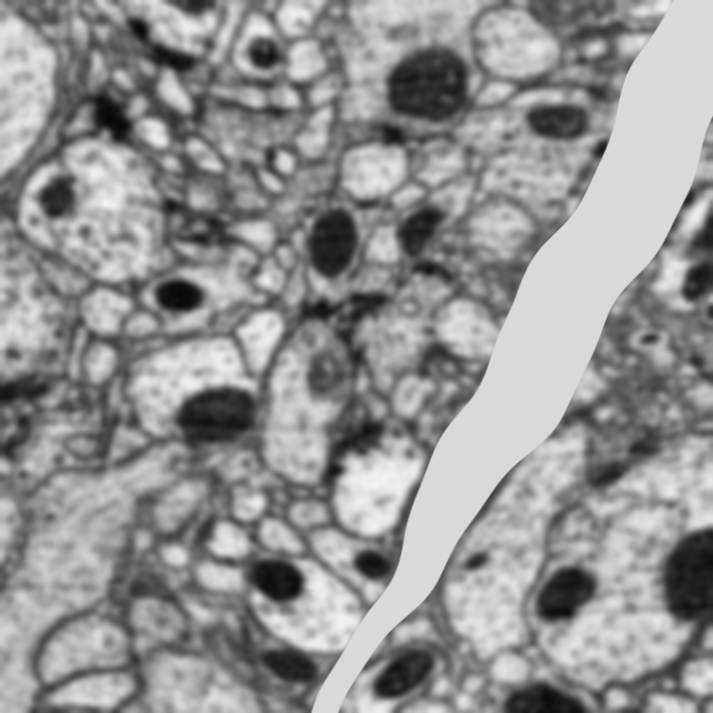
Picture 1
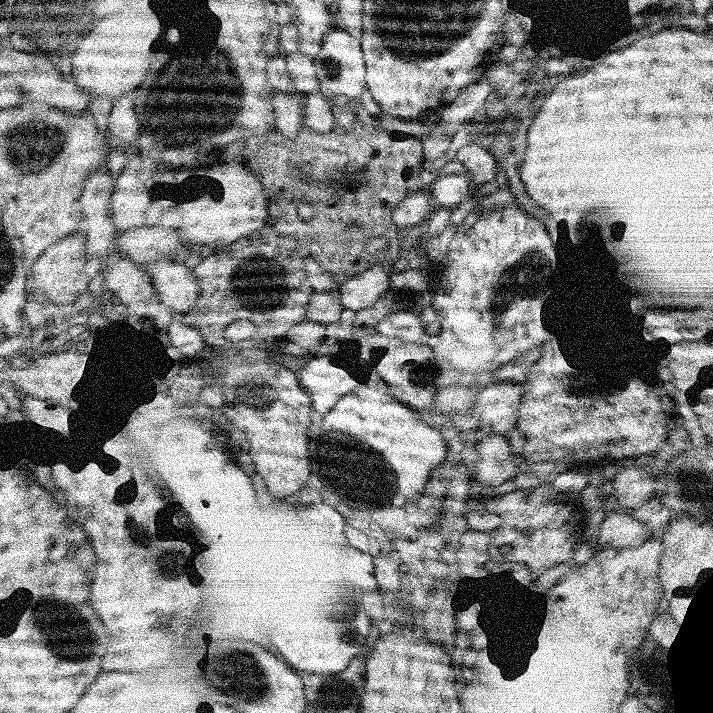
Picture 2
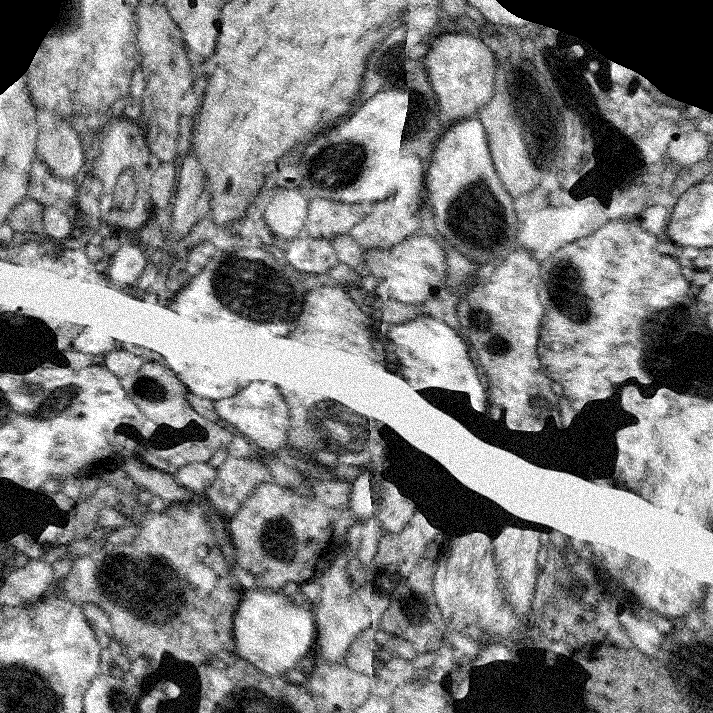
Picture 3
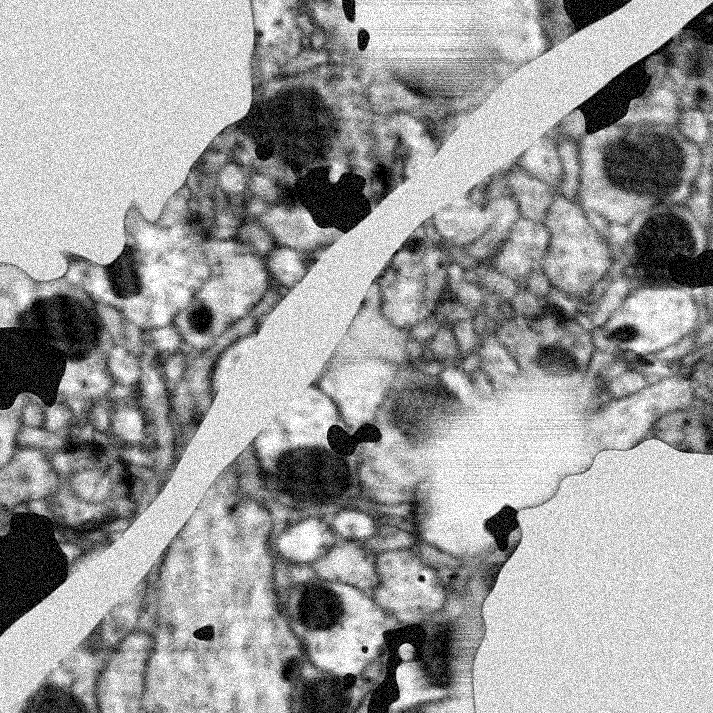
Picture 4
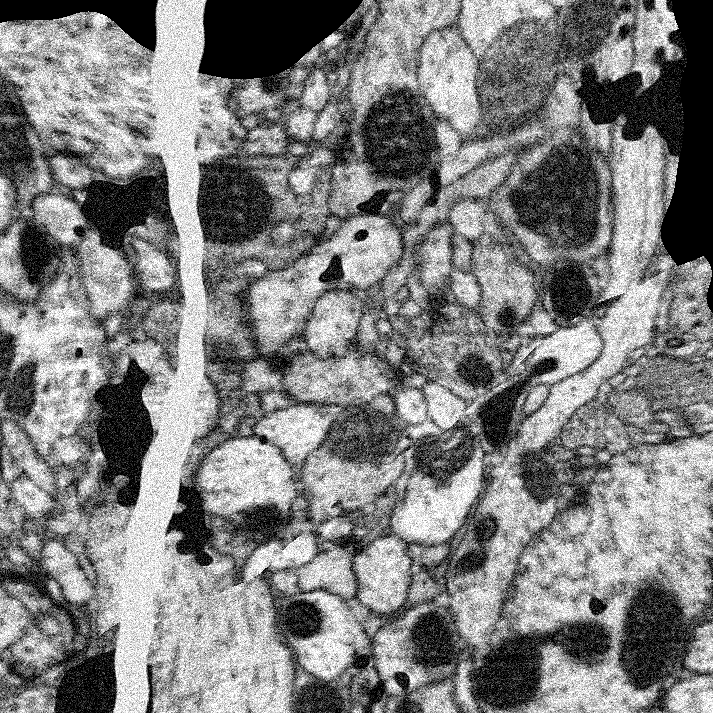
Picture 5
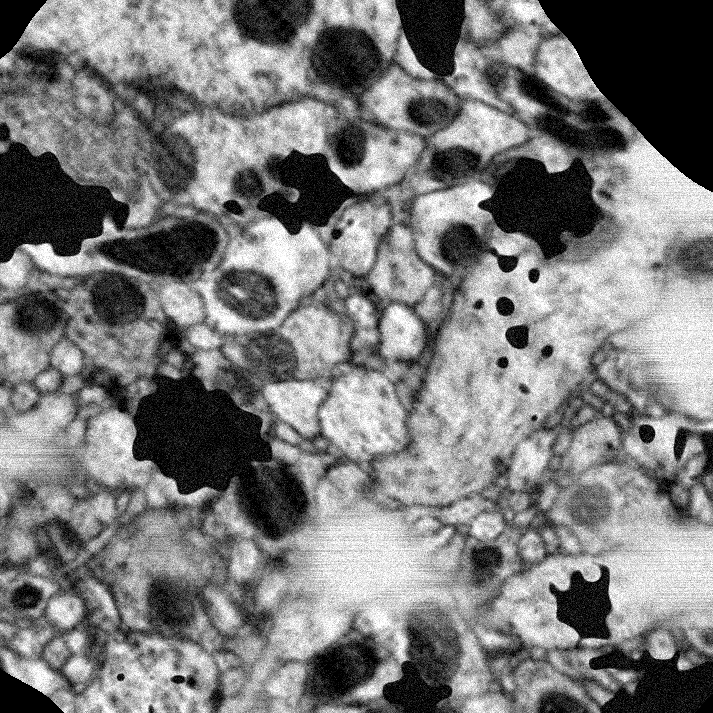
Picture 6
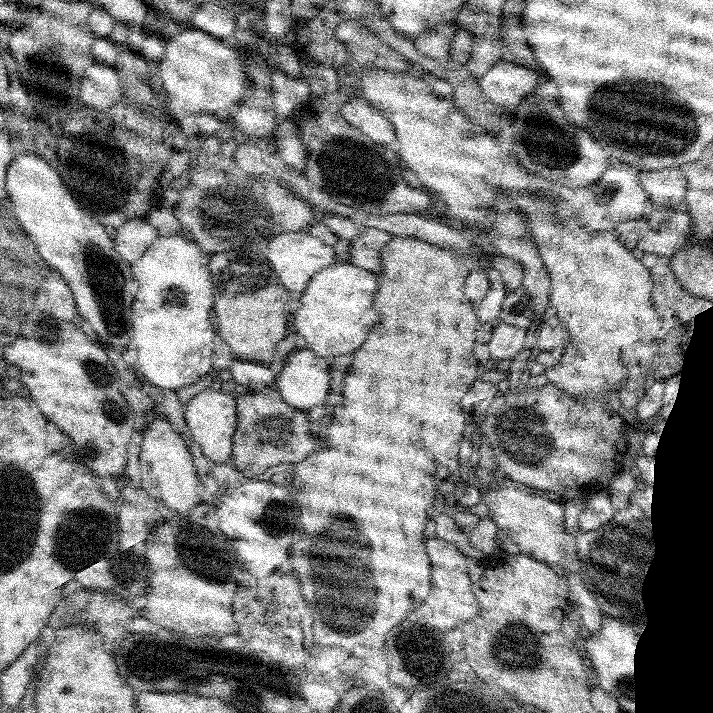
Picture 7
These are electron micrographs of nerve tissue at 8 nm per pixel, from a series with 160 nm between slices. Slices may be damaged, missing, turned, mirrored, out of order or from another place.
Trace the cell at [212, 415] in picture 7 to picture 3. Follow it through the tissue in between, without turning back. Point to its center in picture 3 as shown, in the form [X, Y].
[404, 276]

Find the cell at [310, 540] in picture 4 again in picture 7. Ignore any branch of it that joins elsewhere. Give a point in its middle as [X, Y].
[303, 383]

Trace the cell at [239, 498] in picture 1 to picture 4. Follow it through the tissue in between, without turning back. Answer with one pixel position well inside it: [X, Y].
[351, 524]

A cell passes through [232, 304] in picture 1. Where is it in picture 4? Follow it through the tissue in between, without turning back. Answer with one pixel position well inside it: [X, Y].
[238, 275]

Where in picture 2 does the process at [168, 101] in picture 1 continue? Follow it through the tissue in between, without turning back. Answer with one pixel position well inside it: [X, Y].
[459, 113]

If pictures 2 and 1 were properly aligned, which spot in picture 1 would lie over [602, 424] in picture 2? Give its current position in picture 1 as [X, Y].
[17, 353]

